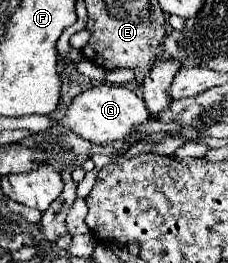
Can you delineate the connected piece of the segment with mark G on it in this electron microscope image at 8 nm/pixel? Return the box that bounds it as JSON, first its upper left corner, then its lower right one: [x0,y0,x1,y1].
[59,85,151,143]

